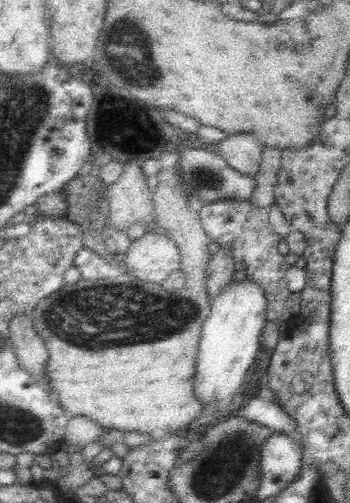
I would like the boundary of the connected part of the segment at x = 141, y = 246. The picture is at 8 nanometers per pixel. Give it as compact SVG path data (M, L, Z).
M147 229L141 238L131 242L124 265L131 276L161 286L170 274L181 271L181 255L165 232Z

